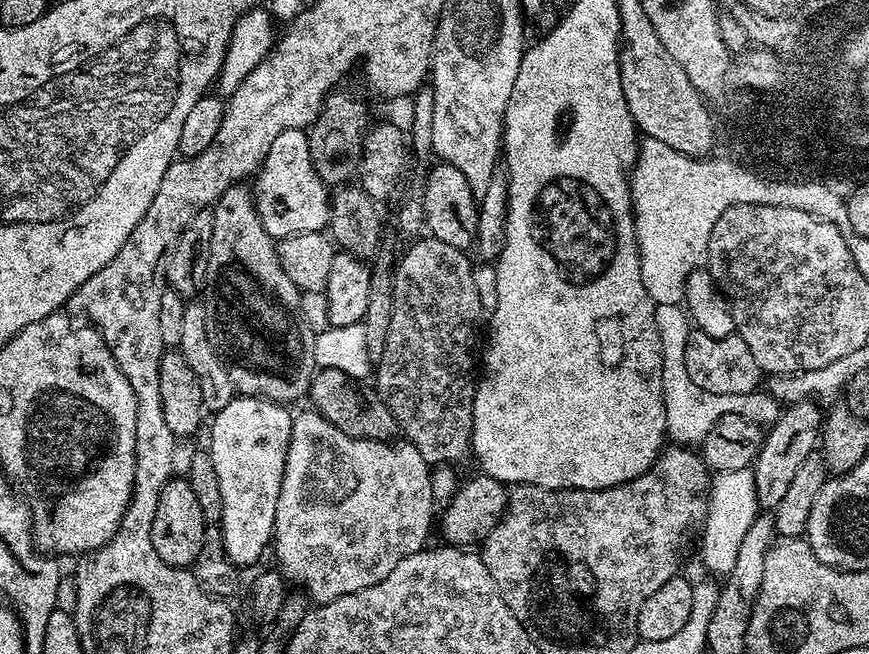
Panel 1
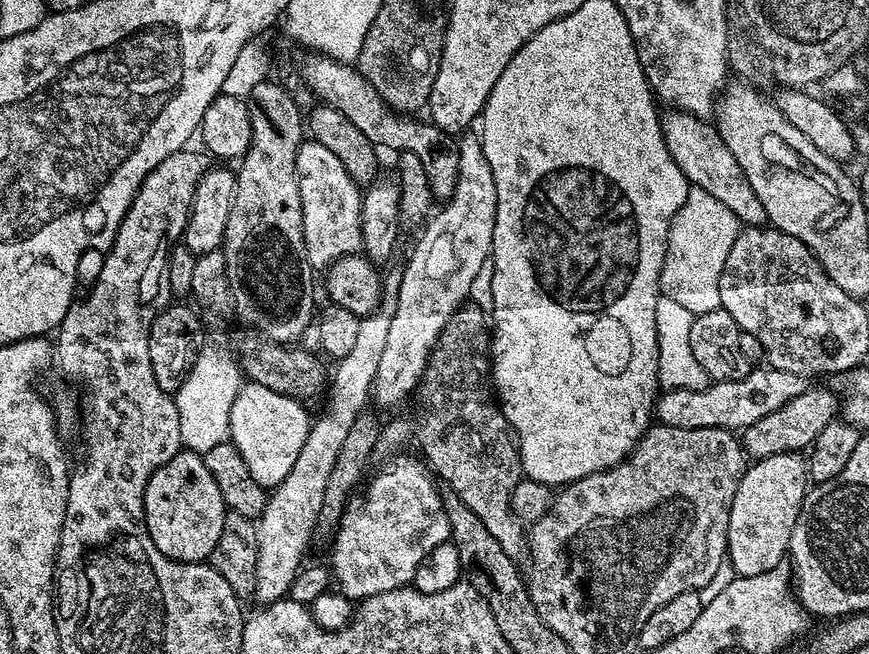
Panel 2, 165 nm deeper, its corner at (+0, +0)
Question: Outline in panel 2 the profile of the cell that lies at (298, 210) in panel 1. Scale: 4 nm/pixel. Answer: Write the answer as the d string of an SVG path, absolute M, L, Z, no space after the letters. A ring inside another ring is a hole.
M311 138L305 139L298 150L296 173L300 179L302 198L302 222L304 223L304 246L306 260L320 270L327 270L343 256L355 256L362 248L360 206L362 188L352 180L342 161Z

